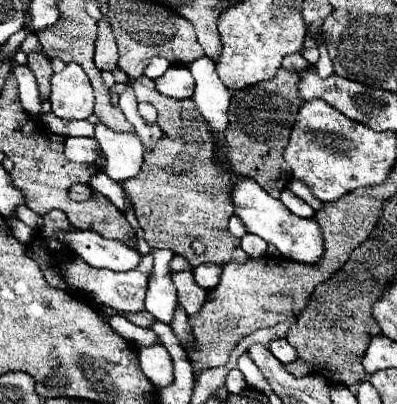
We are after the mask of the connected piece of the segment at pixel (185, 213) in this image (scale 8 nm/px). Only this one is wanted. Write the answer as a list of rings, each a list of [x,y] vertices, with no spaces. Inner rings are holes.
[[[141,75],[133,81],[133,89],[137,101],[147,101],[157,109],[157,125],[163,131],[157,145],[145,151],[139,175],[123,181],[123,191],[131,199],[145,241],[149,247],[169,249],[185,257],[193,267],[203,263],[243,263],[247,253],[241,249],[239,239],[227,231],[227,221],[233,215],[233,189],[229,187],[227,173],[217,165],[221,151],[215,133],[193,101],[179,101],[157,93],[153,79]]]

